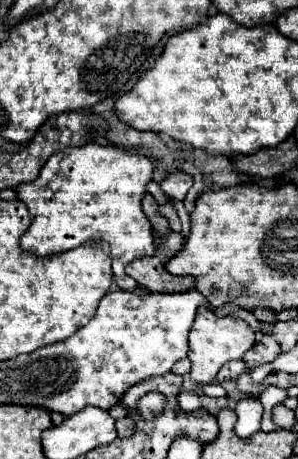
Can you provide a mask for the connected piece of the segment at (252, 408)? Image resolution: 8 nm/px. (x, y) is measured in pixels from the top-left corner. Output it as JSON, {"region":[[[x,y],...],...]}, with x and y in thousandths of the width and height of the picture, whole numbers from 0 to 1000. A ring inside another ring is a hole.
{"region":[[[809,869],[789,882],[789,900],[795,900],[795,922],[789,922],[789,943],[802,952],[836,952],[842,943],[876,935],[876,904],[883,904],[883,887],[876,887],[872,869]]]}

